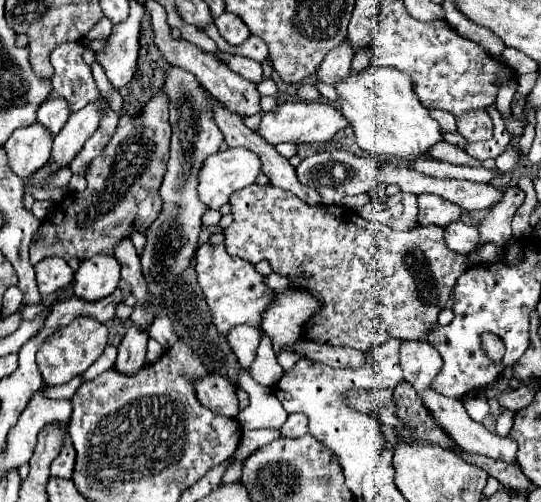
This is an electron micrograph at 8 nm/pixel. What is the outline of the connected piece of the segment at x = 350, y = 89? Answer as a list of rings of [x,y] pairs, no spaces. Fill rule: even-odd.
[[[368,65],[364,71],[350,71],[334,89],[340,97],[344,117],[352,121],[356,143],[372,155],[424,157],[424,151],[432,143],[442,141],[440,125],[428,115],[420,99],[416,99],[414,81],[398,69]]]

